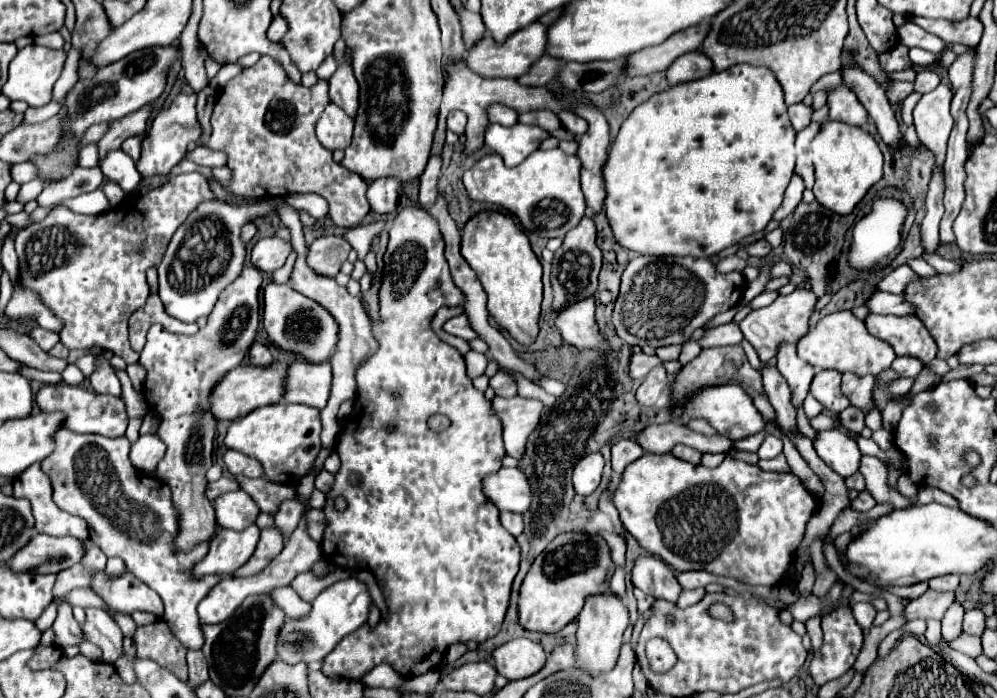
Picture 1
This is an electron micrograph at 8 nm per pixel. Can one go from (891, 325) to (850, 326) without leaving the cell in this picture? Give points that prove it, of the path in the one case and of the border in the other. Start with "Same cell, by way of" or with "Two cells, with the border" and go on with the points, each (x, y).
Two cells, with the border (863, 320), (867, 330), (875, 338), (887, 343), (890, 349), (893, 349), (893, 352), (895, 352), (896, 357)

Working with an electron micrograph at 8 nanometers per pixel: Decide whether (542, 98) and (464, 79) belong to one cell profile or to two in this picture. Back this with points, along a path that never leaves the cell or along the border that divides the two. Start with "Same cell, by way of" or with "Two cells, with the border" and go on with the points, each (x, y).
Same cell, by way of (522, 96), (490, 96)

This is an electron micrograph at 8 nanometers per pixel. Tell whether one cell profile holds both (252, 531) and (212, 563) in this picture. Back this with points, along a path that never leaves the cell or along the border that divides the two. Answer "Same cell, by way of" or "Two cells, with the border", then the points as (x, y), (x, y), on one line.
Same cell, by way of (219, 563)

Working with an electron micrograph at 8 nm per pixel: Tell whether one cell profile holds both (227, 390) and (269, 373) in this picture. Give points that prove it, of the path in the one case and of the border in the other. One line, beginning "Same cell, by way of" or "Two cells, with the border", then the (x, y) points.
Same cell, by way of (248, 389)

